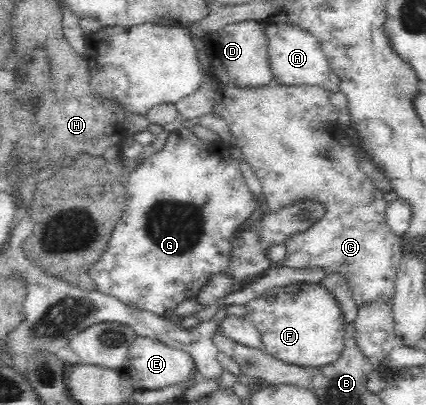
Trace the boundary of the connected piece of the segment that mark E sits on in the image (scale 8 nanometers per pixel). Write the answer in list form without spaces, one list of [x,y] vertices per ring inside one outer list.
[[[137,336],[130,345],[126,375],[135,389],[161,389],[167,385],[183,382],[191,373],[194,359],[182,349],[175,349],[156,337]]]

